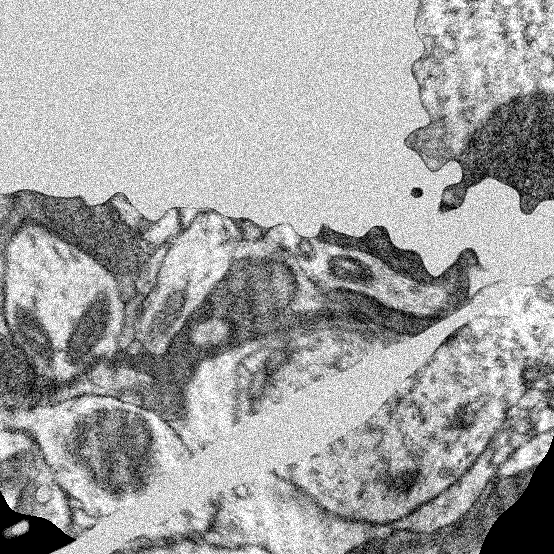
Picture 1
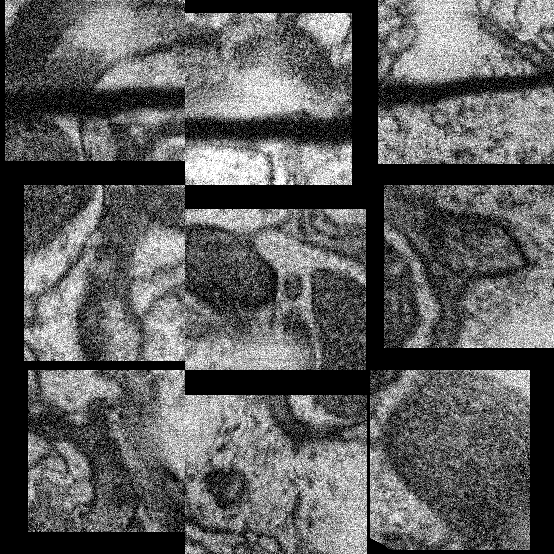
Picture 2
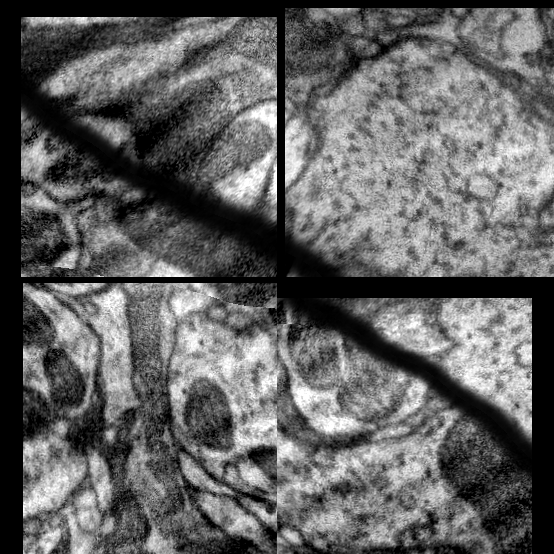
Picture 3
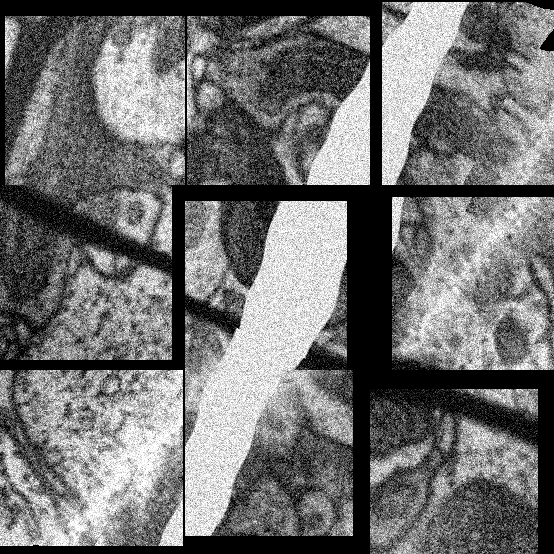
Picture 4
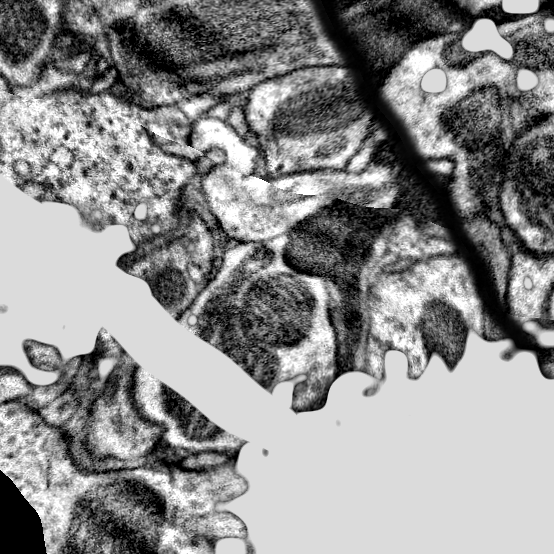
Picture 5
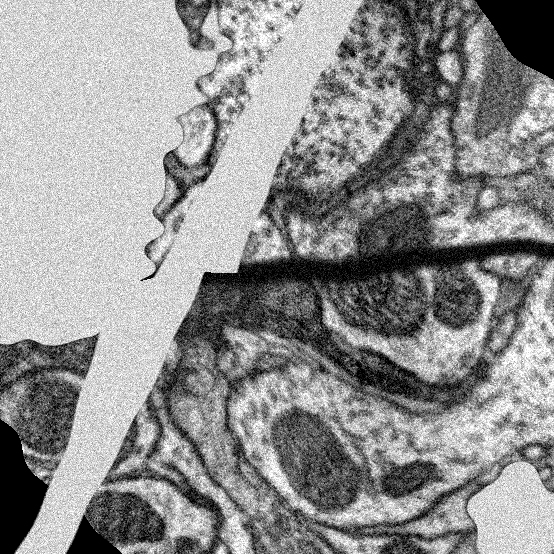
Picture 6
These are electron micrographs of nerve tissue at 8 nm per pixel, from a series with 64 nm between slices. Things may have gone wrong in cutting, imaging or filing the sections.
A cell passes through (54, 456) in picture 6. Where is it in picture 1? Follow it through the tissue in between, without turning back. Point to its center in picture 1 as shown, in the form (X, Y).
(113, 455)

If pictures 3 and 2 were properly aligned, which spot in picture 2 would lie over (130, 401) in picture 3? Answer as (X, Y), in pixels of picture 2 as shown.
(88, 393)

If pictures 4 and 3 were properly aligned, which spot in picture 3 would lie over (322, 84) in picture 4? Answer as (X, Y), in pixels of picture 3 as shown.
(160, 305)

